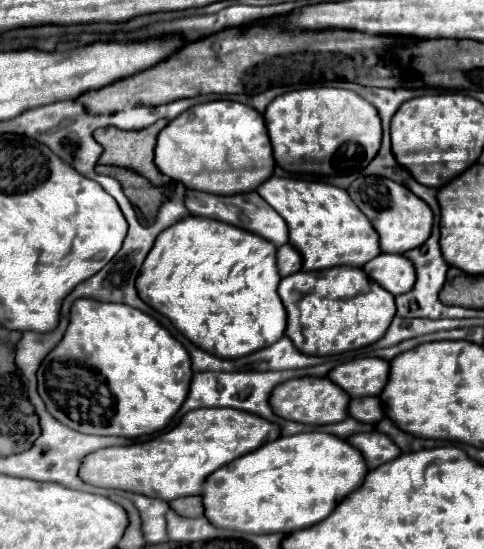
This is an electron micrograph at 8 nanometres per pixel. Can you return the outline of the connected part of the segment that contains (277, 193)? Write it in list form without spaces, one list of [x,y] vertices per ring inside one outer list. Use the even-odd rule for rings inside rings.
[[[270,176],[264,184],[260,184],[258,194],[286,220],[290,244],[300,252],[304,270],[364,266],[364,262],[380,254],[376,230],[372,230],[368,218],[356,210],[348,192],[338,186],[290,176]]]

